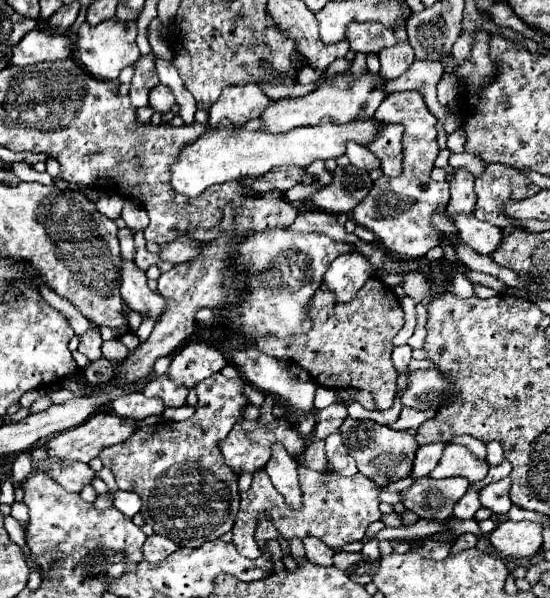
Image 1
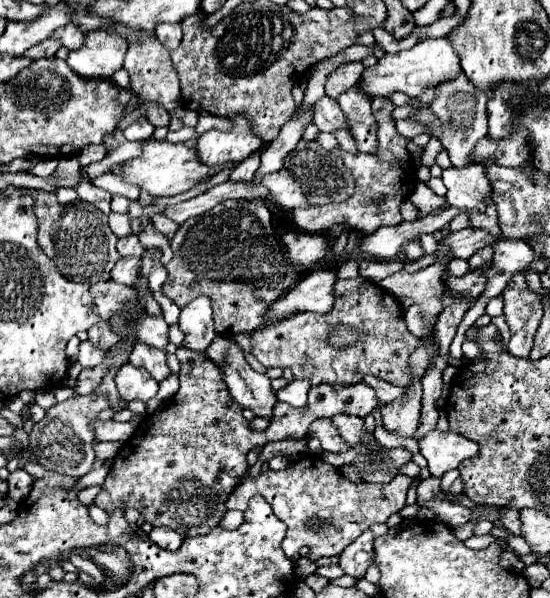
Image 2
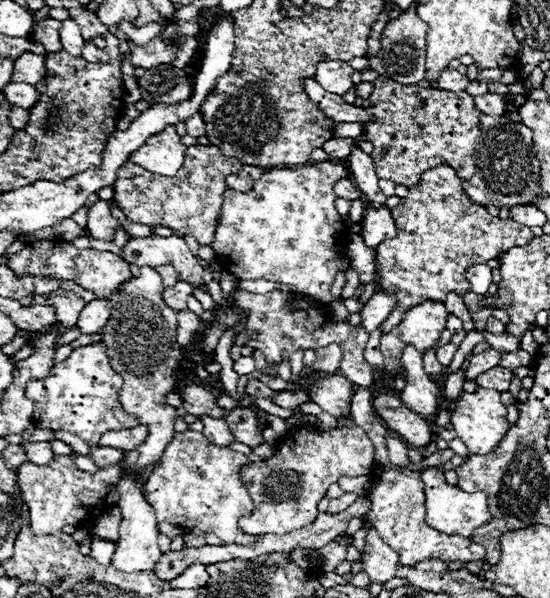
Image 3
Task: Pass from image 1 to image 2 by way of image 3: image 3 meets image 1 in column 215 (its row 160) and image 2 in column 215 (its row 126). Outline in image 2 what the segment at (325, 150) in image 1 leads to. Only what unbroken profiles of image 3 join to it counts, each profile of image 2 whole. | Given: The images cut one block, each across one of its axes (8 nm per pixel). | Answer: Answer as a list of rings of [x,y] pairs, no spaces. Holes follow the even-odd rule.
[[[150,140],[150,142],[144,142],[144,152],[142,156],[130,160],[124,164],[124,174],[122,178],[128,182],[128,184],[134,184],[138,188],[144,188],[150,196],[176,196],[184,190],[190,190],[198,180],[204,180],[206,176],[214,176],[218,174],[220,170],[226,170],[226,168],[232,168],[236,166],[234,162],[228,162],[228,164],[220,164],[220,166],[206,166],[198,160],[198,152],[196,148],[186,148],[184,144],[170,144],[170,142],[156,142],[156,140]]]

